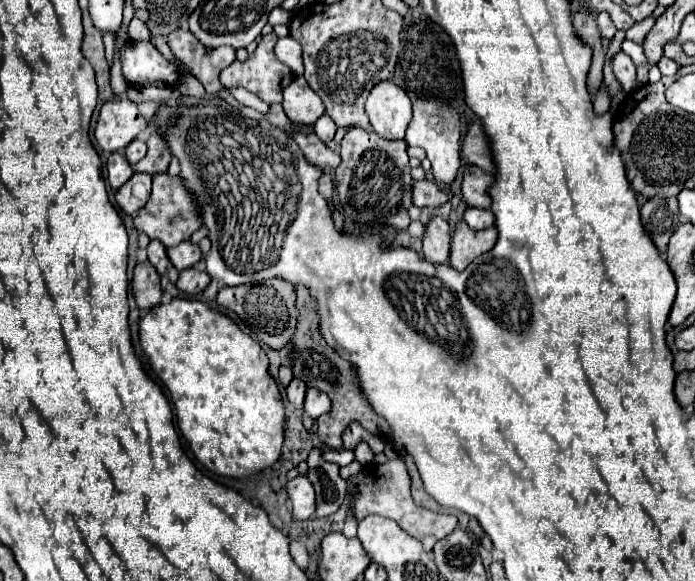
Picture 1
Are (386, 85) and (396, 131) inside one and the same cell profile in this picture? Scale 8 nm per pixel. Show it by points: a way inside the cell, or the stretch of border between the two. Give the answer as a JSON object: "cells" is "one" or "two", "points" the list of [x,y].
{"cells":"one","points":[[382,110]]}

